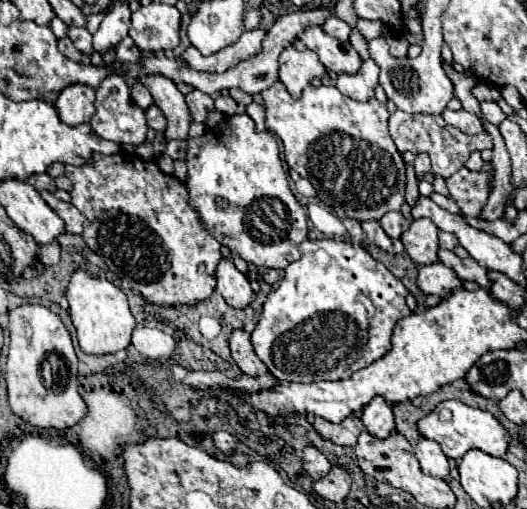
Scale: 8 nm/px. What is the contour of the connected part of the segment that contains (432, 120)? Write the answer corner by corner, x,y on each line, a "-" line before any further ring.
395,110
389,118
389,132
399,152
413,152
413,154
429,154
431,158
431,170
433,174
439,174
443,178
449,178
455,174
463,164
467,162
469,154
473,150
485,150
493,148
493,138
489,132
479,132
475,136
463,134
459,128
447,124
439,114
407,114
403,110

